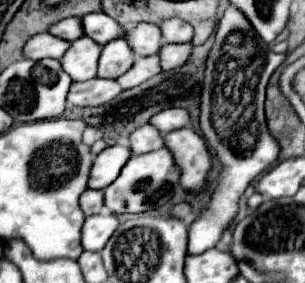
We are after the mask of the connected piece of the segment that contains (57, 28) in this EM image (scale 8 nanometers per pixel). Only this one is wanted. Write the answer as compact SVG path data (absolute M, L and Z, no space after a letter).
M68 17L68 19L62 19L62 21L54 23L48 29L48 33L56 35L58 39L64 39L64 41L74 41L74 39L82 37L82 25L80 25L78 17Z

